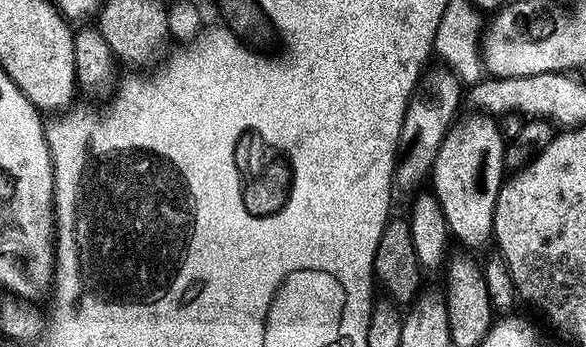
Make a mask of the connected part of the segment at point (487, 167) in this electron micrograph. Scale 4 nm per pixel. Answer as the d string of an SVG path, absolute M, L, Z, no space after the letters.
M479 112L466 114L464 118L459 117L449 127L432 165L431 193L442 206L449 233L469 251L484 247L494 236L492 232L494 208L497 206L498 192L506 176L504 169L506 138L503 138L495 122L497 121L491 115Z

